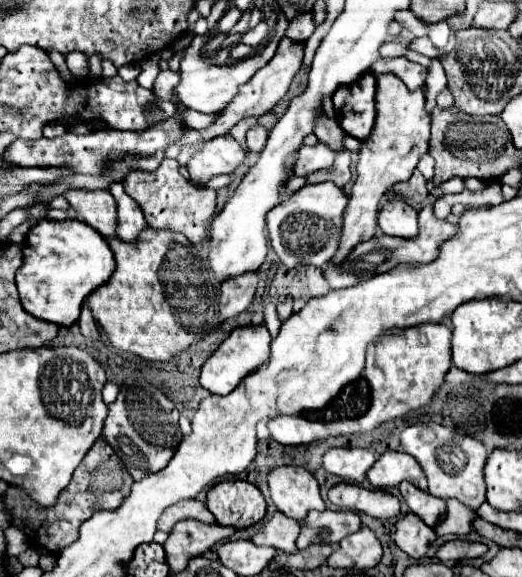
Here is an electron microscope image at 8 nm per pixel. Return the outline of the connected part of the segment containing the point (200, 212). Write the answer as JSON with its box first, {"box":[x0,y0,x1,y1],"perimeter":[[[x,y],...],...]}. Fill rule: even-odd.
{"box":[122,158,216,246],"perimeter":[[[166,158],[156,172],[132,170],[122,184],[126,194],[140,204],[150,228],[168,228],[172,232],[180,232],[194,246],[202,244],[208,238],[208,226],[212,224],[212,218],[216,214],[216,190],[192,186],[178,172],[176,160]]]}

